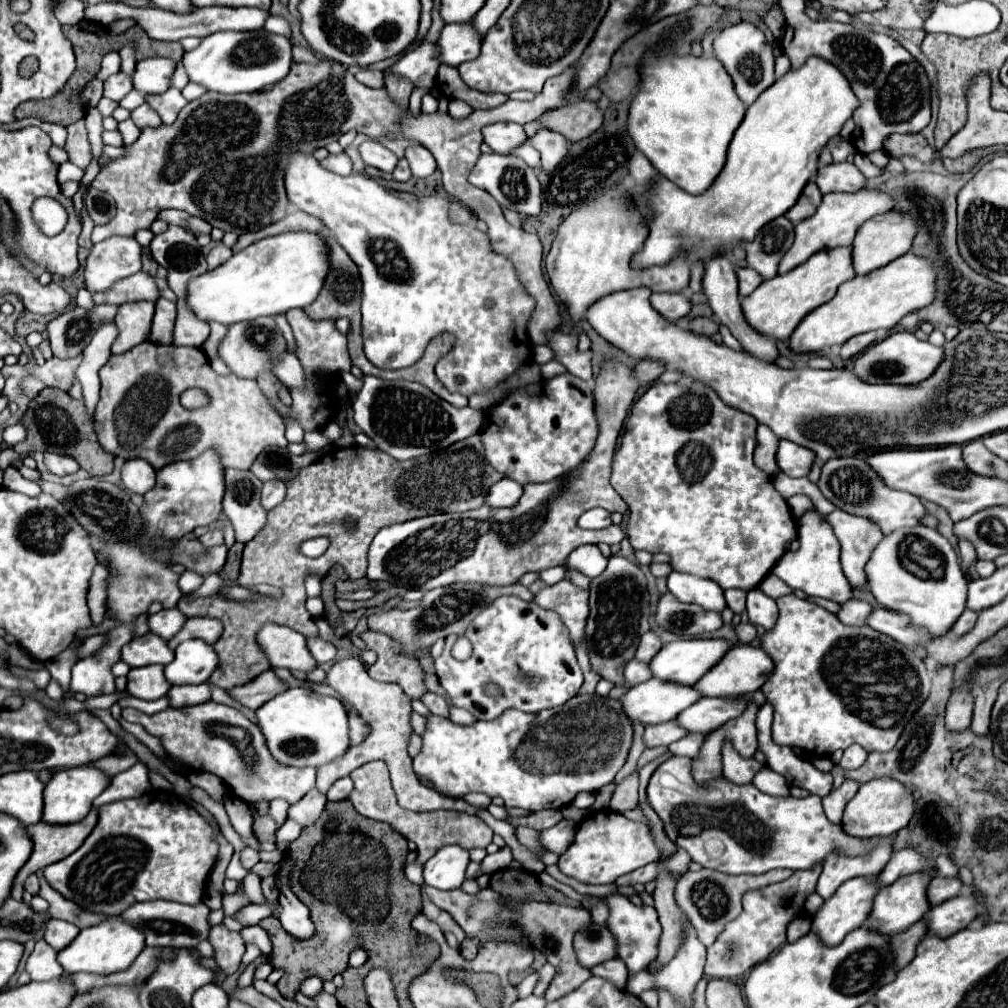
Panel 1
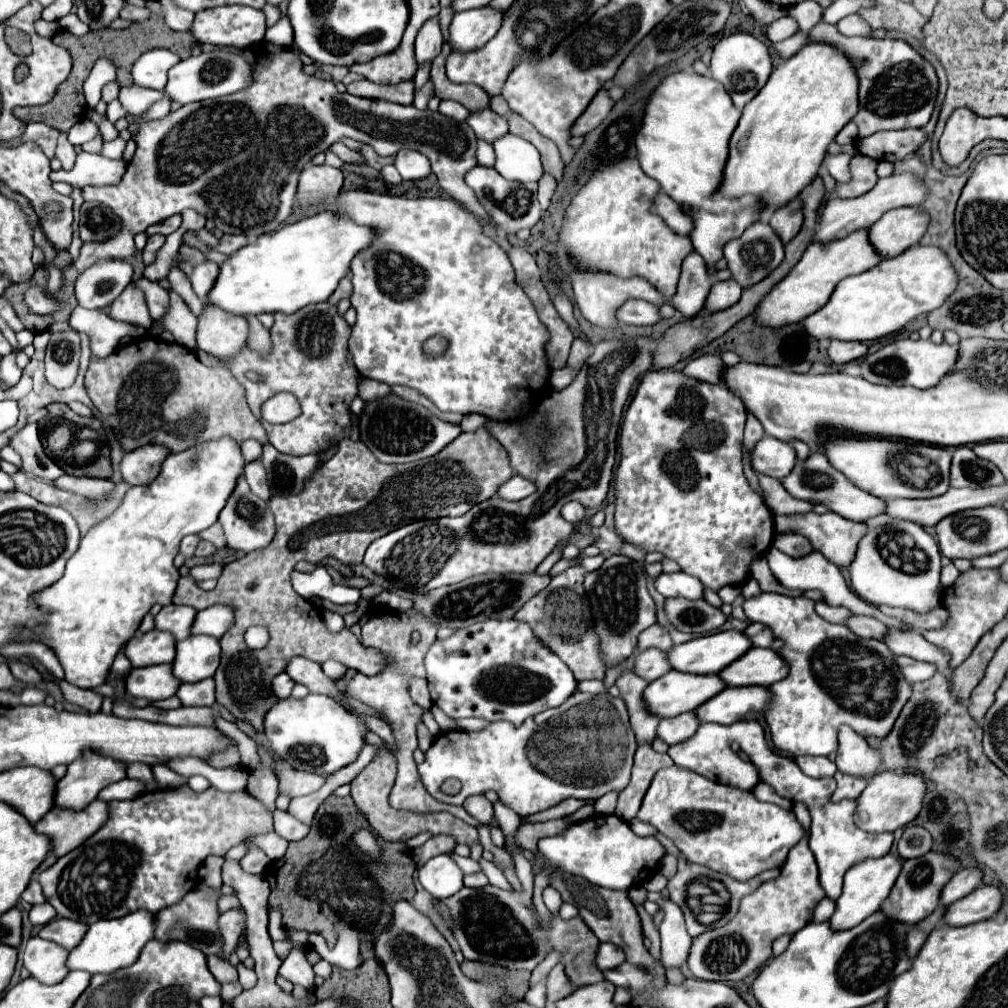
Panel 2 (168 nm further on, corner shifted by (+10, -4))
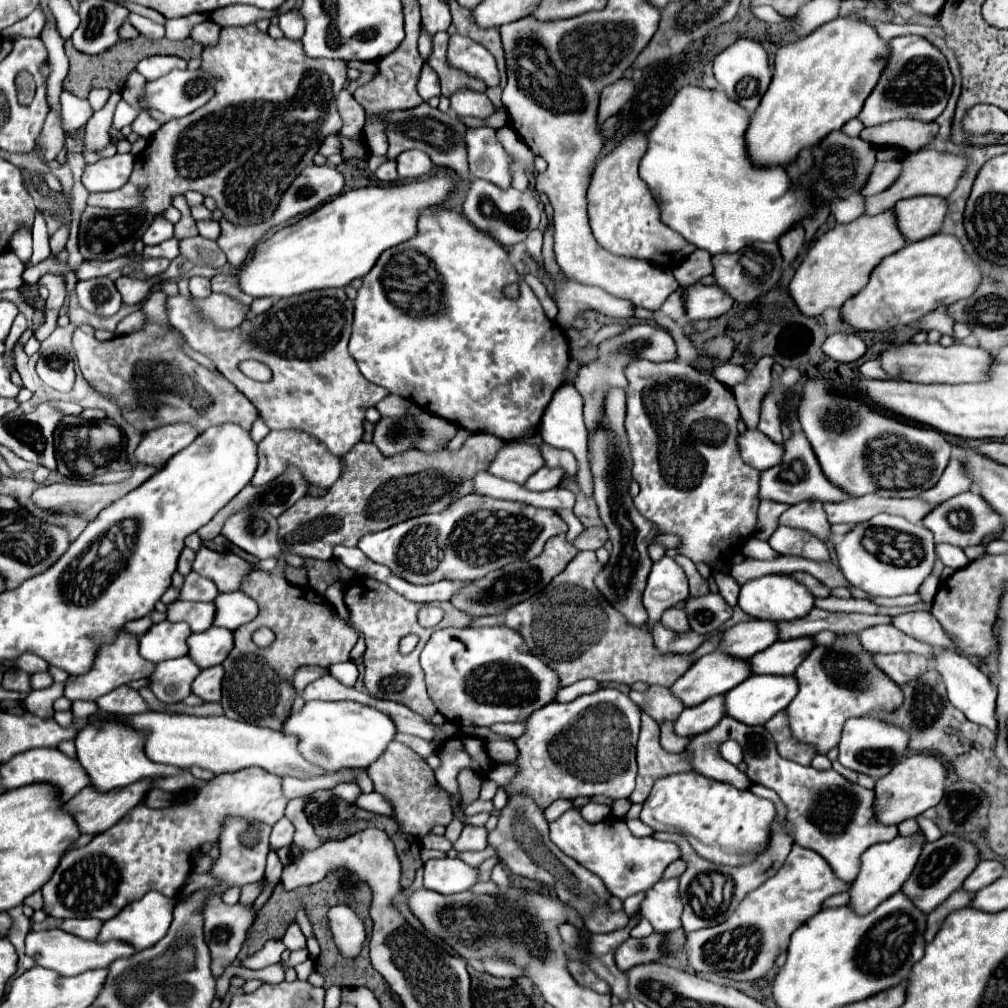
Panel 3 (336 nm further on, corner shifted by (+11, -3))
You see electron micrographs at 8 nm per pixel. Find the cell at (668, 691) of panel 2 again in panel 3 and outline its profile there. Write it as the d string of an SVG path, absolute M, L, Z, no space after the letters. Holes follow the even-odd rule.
M712 652L702 656L682 678L670 688L684 706L696 706L712 696L726 694L740 682L752 676L748 660L734 658L724 652Z

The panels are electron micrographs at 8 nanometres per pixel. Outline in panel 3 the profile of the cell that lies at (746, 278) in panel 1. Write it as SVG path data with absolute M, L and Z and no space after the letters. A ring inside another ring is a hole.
M700 282L684 286L682 300L684 312L692 322L718 318L726 314L734 304L734 300L730 300L730 296L724 290L718 290L718 286L702 286Z

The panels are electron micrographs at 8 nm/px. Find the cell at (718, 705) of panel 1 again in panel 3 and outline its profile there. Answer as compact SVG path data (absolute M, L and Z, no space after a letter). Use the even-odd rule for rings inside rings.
M754 674L748 680L744 680L742 684L738 684L736 688L732 688L726 694L726 712L732 718L738 718L740 722L748 722L748 724L766 724L774 714L778 714L780 710L784 710L794 696L798 694L798 680L796 676L762 676L762 674Z

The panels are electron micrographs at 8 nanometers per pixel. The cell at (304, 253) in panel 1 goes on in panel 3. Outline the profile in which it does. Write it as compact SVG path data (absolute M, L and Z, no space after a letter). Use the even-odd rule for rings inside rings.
M438 170L432 178L428 180L418 180L410 184L396 184L396 186L366 186L358 190L348 190L342 192L340 196L332 198L324 206L316 208L312 214L304 216L292 226L286 226L278 230L276 234L268 236L266 240L260 242L258 248L254 248L254 254L246 266L242 266L242 272L238 272L240 288L242 292L262 298L288 298L294 294L304 294L310 290L320 290L320 288L340 288L350 284L356 278L366 276L380 254L388 248L394 248L410 238L416 236L418 232L418 216L432 208L432 206L442 206L450 194L456 188L456 180L450 176L450 170Z

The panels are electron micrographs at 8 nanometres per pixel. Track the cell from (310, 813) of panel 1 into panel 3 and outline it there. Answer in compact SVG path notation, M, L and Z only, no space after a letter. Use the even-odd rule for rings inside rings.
M280 818L274 826L272 826L272 834L270 834L270 846L272 848L284 848L292 844L292 836L294 836L294 826L288 818Z

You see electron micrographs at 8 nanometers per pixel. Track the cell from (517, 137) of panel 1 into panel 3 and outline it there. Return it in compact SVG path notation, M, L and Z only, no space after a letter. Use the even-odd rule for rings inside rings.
M462 88L450 96L450 108L458 116L476 116L488 118L494 112L494 104L484 92Z

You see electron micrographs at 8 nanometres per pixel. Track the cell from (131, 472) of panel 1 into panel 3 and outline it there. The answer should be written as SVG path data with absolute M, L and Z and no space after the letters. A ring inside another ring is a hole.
M188 422L160 426L144 434L140 446L134 452L136 462L146 462L152 466L164 466L176 452L190 446L198 436L198 430Z

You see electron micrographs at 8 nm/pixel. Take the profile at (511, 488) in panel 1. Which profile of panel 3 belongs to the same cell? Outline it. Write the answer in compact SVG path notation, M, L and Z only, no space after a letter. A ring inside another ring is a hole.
M540 468L538 472L534 472L528 482L526 482L526 488L528 490L536 490L536 492L542 492L542 490L550 490L550 488L556 488L562 478L566 476L566 472L562 468Z

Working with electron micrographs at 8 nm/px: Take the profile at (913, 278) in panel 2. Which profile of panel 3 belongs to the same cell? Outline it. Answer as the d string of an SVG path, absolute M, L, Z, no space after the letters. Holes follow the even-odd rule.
M934 234L884 258L870 282L842 306L844 320L856 330L890 330L898 324L912 324L938 306L950 306L970 298L982 282L982 272L952 234Z

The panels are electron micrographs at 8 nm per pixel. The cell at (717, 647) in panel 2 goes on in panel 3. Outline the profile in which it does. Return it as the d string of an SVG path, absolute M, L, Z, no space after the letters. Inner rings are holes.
M748 620L728 628L720 640L718 650L736 658L752 658L778 640L778 622L774 620Z

